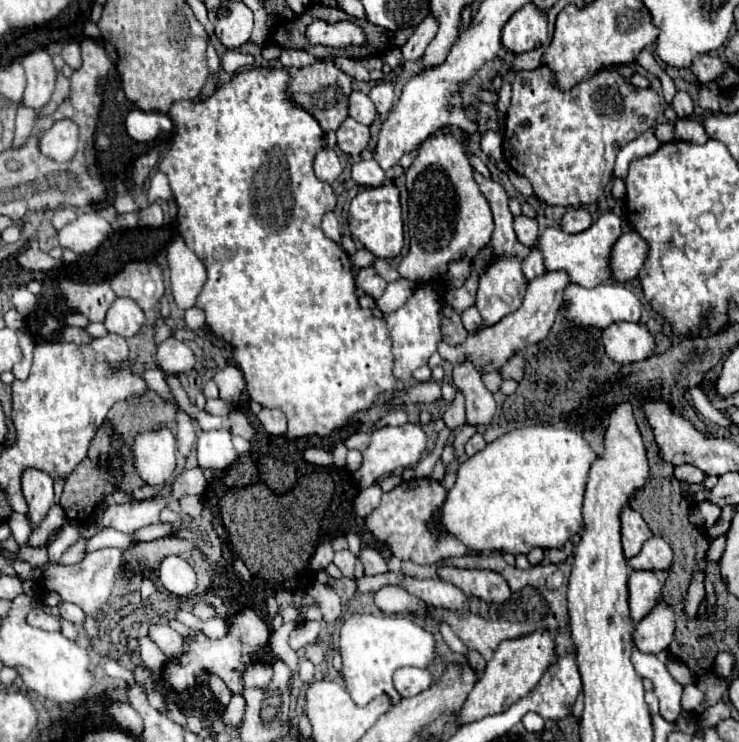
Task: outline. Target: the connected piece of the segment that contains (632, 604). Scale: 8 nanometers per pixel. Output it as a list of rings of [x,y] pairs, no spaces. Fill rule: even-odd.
[[[631,571],[629,575],[629,609],[631,619],[639,623],[659,601],[661,583],[653,571]]]

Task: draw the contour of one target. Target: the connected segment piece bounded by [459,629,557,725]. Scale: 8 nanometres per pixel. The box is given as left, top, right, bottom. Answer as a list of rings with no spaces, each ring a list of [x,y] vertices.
[[[537,629],[521,639],[507,639],[499,645],[493,659],[487,663],[485,673],[481,675],[479,683],[469,693],[467,701],[459,711],[459,725],[483,719],[487,715],[497,715],[509,709],[515,701],[527,695],[541,679],[541,675],[549,669],[551,659],[555,655],[555,637],[549,629]]]

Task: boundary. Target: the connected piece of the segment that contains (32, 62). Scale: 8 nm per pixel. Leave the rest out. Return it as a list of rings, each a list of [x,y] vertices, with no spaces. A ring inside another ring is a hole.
[[[47,51],[29,53],[23,59],[23,69],[27,75],[23,105],[29,105],[39,111],[49,101],[49,97],[55,89],[57,71],[53,65],[53,55],[49,55]]]

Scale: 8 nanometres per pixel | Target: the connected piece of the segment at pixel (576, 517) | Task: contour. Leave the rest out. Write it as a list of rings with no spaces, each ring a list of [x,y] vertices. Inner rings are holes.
[[[533,425],[523,429],[513,429],[483,451],[469,457],[457,471],[457,481],[449,489],[447,501],[441,509],[441,527],[459,537],[469,551],[509,551],[529,553],[533,547],[541,549],[563,549],[565,543],[583,529],[583,495],[591,465],[597,453],[591,449],[589,441],[581,431],[569,427],[549,427]]]

